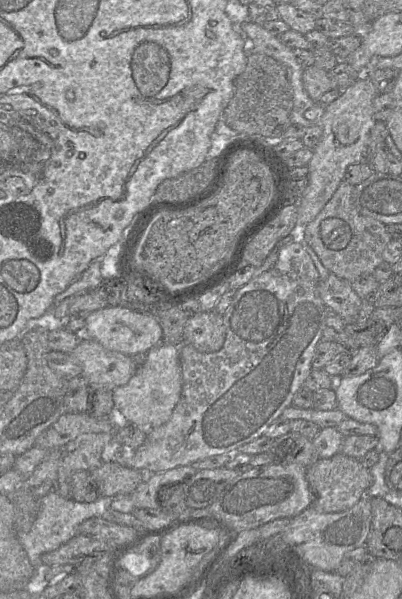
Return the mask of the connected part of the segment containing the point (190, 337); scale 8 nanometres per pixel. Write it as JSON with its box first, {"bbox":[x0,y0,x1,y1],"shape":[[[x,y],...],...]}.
{"bbox":[183,311,225,353],"shape":[[[202,311],[189,317],[184,326],[183,344],[192,345],[203,353],[220,350],[225,340],[223,316],[212,311]]]}

